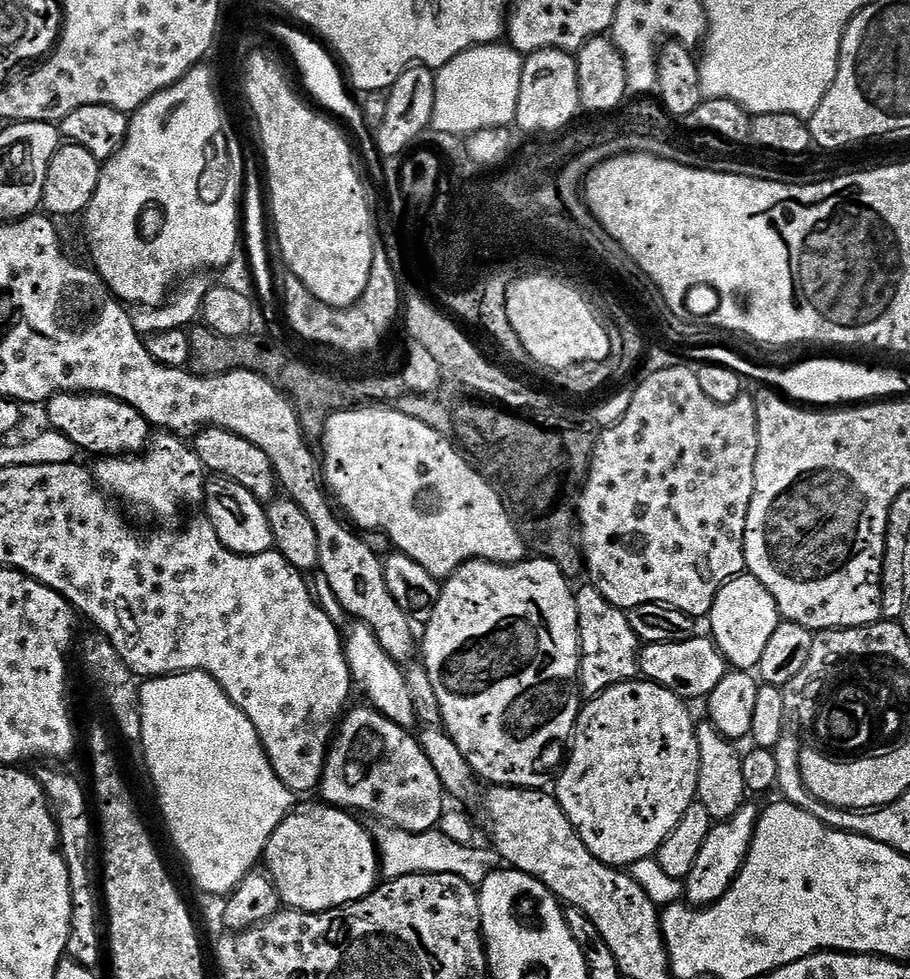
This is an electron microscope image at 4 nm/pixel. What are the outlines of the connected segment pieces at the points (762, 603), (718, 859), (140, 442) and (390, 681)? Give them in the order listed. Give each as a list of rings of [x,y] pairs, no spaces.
[[[751,574],[727,580],[722,590],[718,590],[712,611],[706,617],[706,623],[712,627],[711,639],[715,640],[718,650],[736,670],[759,669],[762,653],[781,622],[780,611],[770,590],[766,590],[766,586],[762,586],[762,582]]]
[[[745,802],[729,820],[713,823],[710,834],[706,834],[706,842],[702,842],[702,851],[694,861],[694,870],[690,870],[684,879],[684,900],[691,907],[697,910],[710,908],[730,890],[750,854],[761,811],[761,805]]]
[[[58,392],[47,401],[48,421],[57,432],[66,434],[81,452],[93,452],[93,457],[135,456],[143,453],[150,443],[150,425],[134,406],[113,396]]]
[[[352,622],[347,625],[348,632],[344,640],[344,657],[352,675],[353,685],[364,691],[369,705],[382,713],[390,722],[412,730],[417,727],[418,721],[414,712],[414,698],[410,698],[410,686],[404,677],[405,669],[396,663],[396,660],[382,650],[382,644],[363,622]]]

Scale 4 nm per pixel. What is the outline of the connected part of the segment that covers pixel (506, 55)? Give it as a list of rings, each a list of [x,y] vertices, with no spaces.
[[[504,42],[480,44],[455,56],[435,73],[431,127],[465,138],[474,131],[511,125],[518,110],[524,62],[525,57]]]

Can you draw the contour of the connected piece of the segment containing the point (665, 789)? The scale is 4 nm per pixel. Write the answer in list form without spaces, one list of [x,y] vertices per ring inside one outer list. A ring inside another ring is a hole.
[[[643,678],[627,680],[624,684],[616,684],[613,688],[607,688],[602,695],[591,697],[581,707],[580,716],[576,720],[576,730],[570,741],[570,751],[567,753],[566,763],[559,769],[558,779],[554,784],[554,795],[562,806],[566,818],[570,818],[574,830],[590,850],[590,854],[594,854],[594,858],[598,858],[603,864],[624,870],[637,864],[640,860],[655,857],[662,842],[666,842],[666,838],[672,833],[674,826],[678,826],[682,814],[686,814],[688,807],[697,799],[696,787],[700,769],[698,738],[696,737],[696,724],[694,719],[692,720],[691,714],[688,713],[687,707],[689,708],[689,705],[681,697],[675,696],[670,690]]]

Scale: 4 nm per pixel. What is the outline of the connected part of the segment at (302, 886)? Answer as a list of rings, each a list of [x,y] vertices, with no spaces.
[[[297,803],[280,823],[278,830],[270,834],[270,842],[264,848],[262,864],[272,877],[280,895],[281,905],[297,912],[325,912],[331,908],[345,908],[348,904],[358,902],[378,887],[382,873],[374,836],[355,818],[357,819],[351,811],[334,808],[331,804]]]

